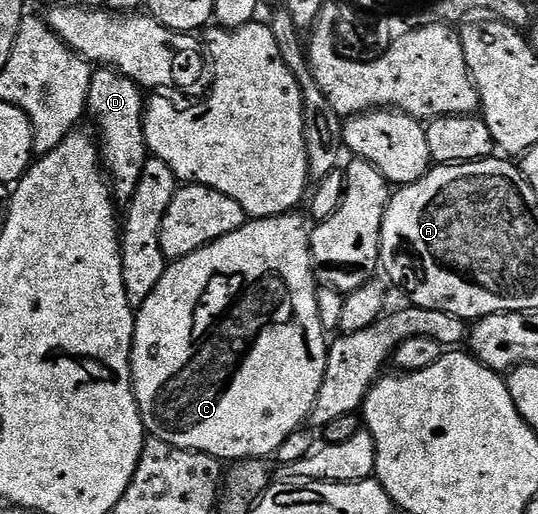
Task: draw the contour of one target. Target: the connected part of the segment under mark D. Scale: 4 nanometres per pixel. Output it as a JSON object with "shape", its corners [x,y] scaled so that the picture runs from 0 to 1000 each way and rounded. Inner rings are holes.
{"shape":[[[182,134],[173,140],[167,171],[162,181],[162,210],[165,230],[175,230],[182,245],[178,270],[186,280],[190,323],[201,335],[208,350],[208,370],[221,389],[240,391],[253,375],[253,360],[260,352],[260,340],[268,337],[268,321],[275,307],[271,292],[271,268],[268,267],[268,243],[264,232],[271,224],[273,195],[268,191],[266,171],[247,161],[234,146],[223,144],[210,134]]]}

